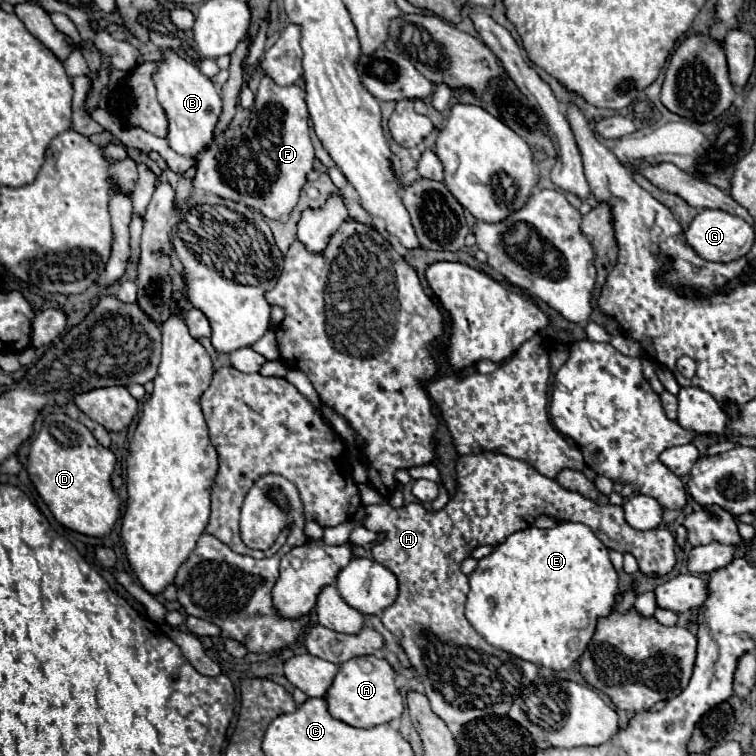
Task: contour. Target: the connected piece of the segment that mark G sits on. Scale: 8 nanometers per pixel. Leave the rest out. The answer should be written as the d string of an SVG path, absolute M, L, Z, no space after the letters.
M703 209L687 229L687 243L707 261L729 263L747 255L755 243L755 227L745 219L721 209Z

